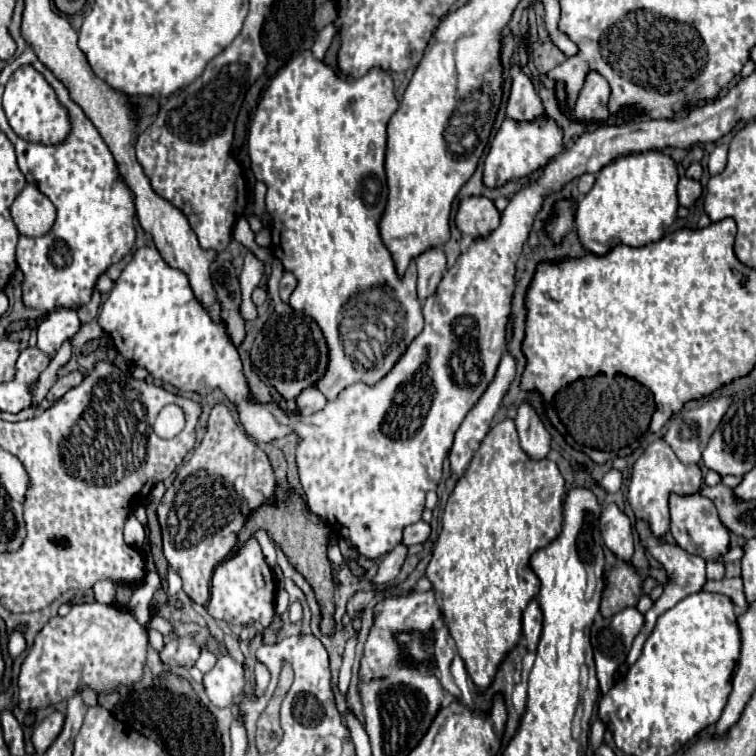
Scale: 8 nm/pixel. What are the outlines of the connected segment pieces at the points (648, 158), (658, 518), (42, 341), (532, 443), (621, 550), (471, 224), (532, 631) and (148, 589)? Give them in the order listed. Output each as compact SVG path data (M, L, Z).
M647 151L647 153L637 153L629 157L619 157L607 167L603 167L597 173L597 181L593 189L577 203L575 211L575 227L577 227L577 237L579 243L583 245L585 251L593 255L607 255L613 247L617 245L629 245L629 247L643 247L647 243L659 241L667 227L675 221L677 217L677 167L675 163L659 153L659 151Z
M657 439L643 451L643 455L633 465L627 501L629 501L629 505L635 513L635 519L647 523L651 533L655 537L663 539L669 533L669 525L671 525L669 505L667 505L669 493L689 495L689 493L697 493L699 489L701 489L701 469L699 469L699 465L681 463L677 459L677 455L673 453L673 449L663 439Z
M55 309L37 327L37 347L47 355L55 355L61 343L79 331L79 317L75 309Z
M529 401L521 403L515 417L515 425L525 453L529 453L529 457L533 459L543 459L549 453L551 435L543 425L541 415L535 411L535 407Z
M609 503L603 509L601 535L603 535L605 545L619 559L625 559L625 561L631 559L631 555L633 555L633 523L615 503Z
M469 197L459 205L455 225L461 235L469 235L473 239L489 237L497 229L499 217L501 215L495 209L493 201L489 201L487 197Z
M531 599L527 609L523 611L521 623L523 623L523 637L527 643L527 651L535 653L539 637L541 637L541 609L537 605L537 599Z
M157 571L147 573L145 583L138 587L128 604L128 609L137 617L141 625L148 625L151 618L151 600L161 586L161 578Z

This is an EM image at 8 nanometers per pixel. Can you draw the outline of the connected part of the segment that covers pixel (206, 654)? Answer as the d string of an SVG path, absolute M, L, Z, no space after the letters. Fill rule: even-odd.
M203 645L203 647L201 647L201 655L199 655L199 659L197 659L195 665L201 669L201 673L207 673L207 671L215 665L215 653L211 653L211 651Z

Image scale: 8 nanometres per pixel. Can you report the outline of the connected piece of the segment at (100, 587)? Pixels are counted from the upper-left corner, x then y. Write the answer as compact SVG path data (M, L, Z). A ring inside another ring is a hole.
M113 579L97 581L95 587L93 587L93 591L95 591L95 599L97 599L99 603L113 603L117 587L119 587L119 583L113 581Z

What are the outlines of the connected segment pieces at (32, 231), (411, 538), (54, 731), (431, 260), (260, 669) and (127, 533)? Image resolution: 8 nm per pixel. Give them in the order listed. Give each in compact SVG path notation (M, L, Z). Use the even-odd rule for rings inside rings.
M27 183L21 195L15 199L11 215L17 231L25 237L41 237L49 233L55 223L53 203L33 183Z
M417 521L409 527L405 527L405 533L403 533L403 543L405 545L415 545L415 543L425 543L429 539L429 533L431 533L431 527L429 523L425 521Z
M55 711L53 715L45 717L45 719L35 727L33 737L31 737L31 743L33 743L35 751L37 751L37 755L43 755L43 753L49 749L49 745L57 739L57 735L61 733L63 721L65 721L65 717Z
M431 247L427 251L423 251L417 257L417 295L423 301L425 297L429 297L429 293L433 293L433 289L437 289L441 275L445 271L447 259L441 247Z
M257 661L257 665L255 665L255 677L257 677L257 687L255 687L255 697L263 697L263 693L265 693L265 689L267 689L267 685L269 685L269 671L267 671L267 667L261 663L261 661Z
M129 515L129 517L127 517L123 537L125 537L125 543L127 543L127 545L139 547L139 549L143 547L143 543L145 543L145 529L143 529L143 525L135 519L135 515Z

